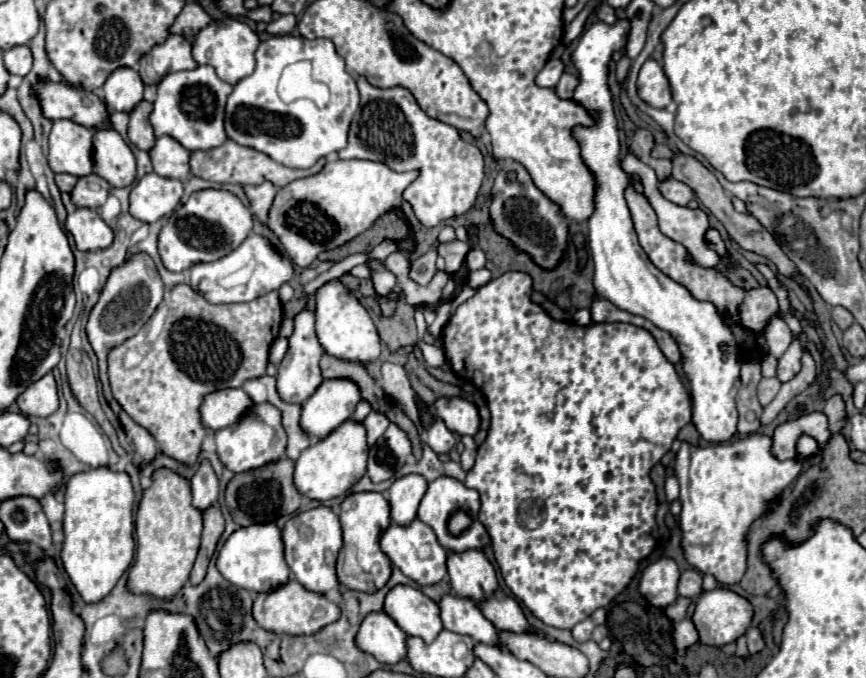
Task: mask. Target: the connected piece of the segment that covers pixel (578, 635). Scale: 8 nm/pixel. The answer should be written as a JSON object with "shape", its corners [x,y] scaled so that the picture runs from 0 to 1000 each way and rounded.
{"shape":[[[677,912],[677,914],[667,917],[667,920],[661,926],[661,938],[663,938],[663,944],[667,944],[667,947],[677,947],[677,944],[681,944],[684,929],[686,929],[686,914],[684,914],[684,912]]]}

